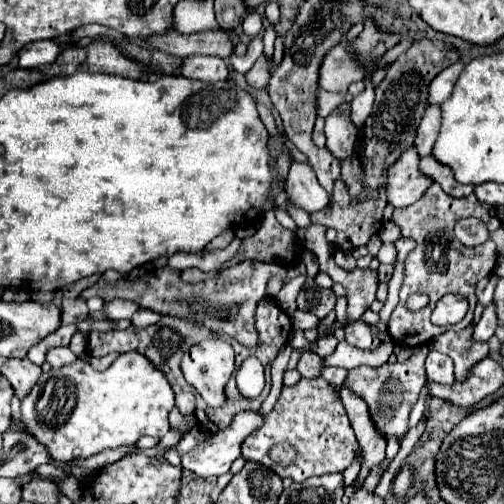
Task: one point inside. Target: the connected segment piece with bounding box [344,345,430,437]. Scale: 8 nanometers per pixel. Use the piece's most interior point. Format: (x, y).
(391, 390)

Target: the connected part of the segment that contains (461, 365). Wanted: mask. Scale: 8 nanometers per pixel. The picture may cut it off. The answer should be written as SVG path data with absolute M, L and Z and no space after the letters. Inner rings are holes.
M472 329L464 331L446 331L444 335L436 337L430 347L446 353L454 359L454 383L462 383L462 379L468 379L468 373L480 359L488 357L488 345L486 343L472 343L470 341Z

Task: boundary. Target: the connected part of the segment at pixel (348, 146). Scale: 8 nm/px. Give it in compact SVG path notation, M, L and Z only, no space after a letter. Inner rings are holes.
M334 111L328 119L326 119L326 147L328 151L338 159L338 161L346 161L352 157L354 151L354 143L358 141L358 133L356 127L338 111Z

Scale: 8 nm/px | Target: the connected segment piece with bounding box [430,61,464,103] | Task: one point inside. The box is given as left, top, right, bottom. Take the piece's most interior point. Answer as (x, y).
(441, 87)

